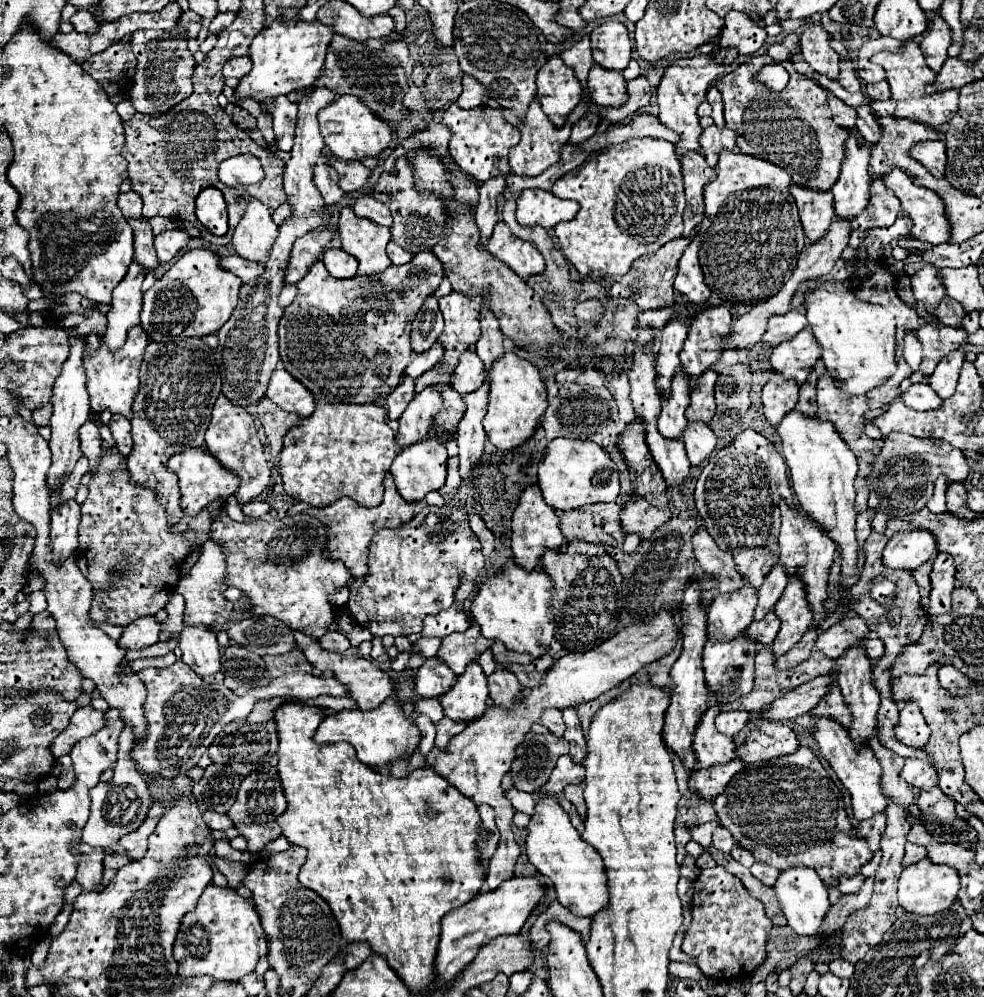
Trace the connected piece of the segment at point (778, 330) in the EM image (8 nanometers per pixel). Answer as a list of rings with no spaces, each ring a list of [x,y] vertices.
[[[799,305],[791,309],[785,315],[773,315],[769,319],[769,327],[763,335],[765,343],[771,343],[773,347],[777,343],[783,343],[785,339],[793,339],[799,331],[807,327],[807,317],[805,317],[805,305]]]

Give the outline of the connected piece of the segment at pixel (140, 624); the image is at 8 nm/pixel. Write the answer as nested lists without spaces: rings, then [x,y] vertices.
[[[155,617],[135,619],[131,625],[125,627],[119,639],[119,647],[121,649],[145,649],[159,641],[159,629],[161,629],[161,623]]]

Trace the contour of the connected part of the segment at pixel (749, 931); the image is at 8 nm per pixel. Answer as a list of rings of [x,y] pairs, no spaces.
[[[717,865],[703,869],[693,883],[693,921],[683,939],[681,951],[697,961],[697,967],[715,981],[741,979],[751,975],[765,959],[765,943],[771,931],[771,919],[765,915],[763,903],[755,899],[743,883]]]

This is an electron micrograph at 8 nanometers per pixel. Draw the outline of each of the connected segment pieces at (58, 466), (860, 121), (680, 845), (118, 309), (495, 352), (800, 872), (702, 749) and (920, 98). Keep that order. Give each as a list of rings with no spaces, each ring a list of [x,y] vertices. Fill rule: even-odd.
[[[79,337],[71,339],[71,355],[69,359],[63,363],[63,371],[57,377],[55,385],[53,385],[53,417],[51,417],[51,439],[49,439],[49,447],[53,453],[53,463],[49,467],[47,473],[47,487],[57,489],[73,471],[75,463],[81,459],[81,447],[79,447],[79,437],[77,437],[77,429],[89,419],[91,409],[89,409],[89,393],[85,389],[85,369],[83,369],[83,347],[85,341]]]
[[[861,105],[861,107],[855,107],[855,111],[857,111],[857,129],[869,143],[875,143],[879,139],[879,125],[871,115],[871,107]]]
[[[675,827],[675,839],[677,839],[677,863],[681,865],[683,859],[685,859],[685,855],[687,855],[685,845],[687,845],[687,841],[691,839],[691,837],[689,837],[689,829],[685,829],[685,827]]]
[[[133,261],[125,279],[113,291],[111,311],[107,313],[107,333],[103,341],[111,351],[119,349],[125,343],[127,331],[139,325],[139,311],[143,305],[143,291],[141,283],[145,279],[145,269]]]
[[[483,305],[481,309],[481,337],[477,341],[477,355],[483,361],[485,369],[489,371],[495,363],[495,359],[501,359],[505,349],[503,349],[503,333],[499,329],[499,321],[495,319],[495,315],[489,311],[489,307]]]
[[[795,867],[795,869],[787,869],[779,875],[779,881],[775,885],[775,893],[779,897],[781,909],[787,917],[787,925],[797,933],[797,935],[807,935],[807,937],[825,937],[823,933],[823,919],[831,907],[829,899],[827,899],[827,889],[823,885],[823,881],[819,879],[815,869],[807,869],[807,867]]]
[[[717,705],[709,707],[707,713],[701,717],[701,723],[697,725],[697,731],[695,731],[693,751],[701,767],[723,765],[723,763],[729,763],[731,759],[737,759],[733,737],[719,733],[713,723],[717,715],[719,715]]]
[[[907,41],[905,45],[907,47],[901,53],[883,51],[883,53],[873,55],[873,59],[871,59],[873,63],[881,65],[887,71],[887,83],[891,89],[891,99],[897,101],[893,117],[895,119],[911,119],[911,121],[917,121],[923,125],[931,125],[931,129],[935,129],[935,131],[941,131],[941,125],[949,123],[951,115],[955,115],[955,111],[957,111],[959,93],[953,89],[953,91],[927,95],[925,87],[935,81],[935,73],[927,67],[923,53],[915,41]]]

